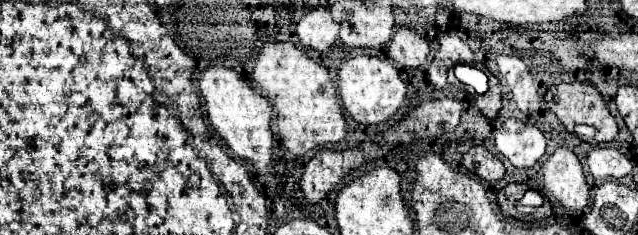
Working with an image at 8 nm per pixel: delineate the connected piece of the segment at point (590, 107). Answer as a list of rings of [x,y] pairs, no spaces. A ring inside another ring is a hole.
[[[572,82],[572,84],[558,84],[558,86],[552,86],[546,90],[546,102],[550,106],[550,110],[560,118],[560,122],[568,128],[568,132],[574,132],[574,126],[576,124],[588,124],[596,130],[596,134],[588,140],[592,144],[598,144],[598,142],[612,142],[618,134],[618,126],[616,126],[616,120],[614,116],[610,114],[604,98],[600,96],[600,92],[588,84],[588,82]]]

